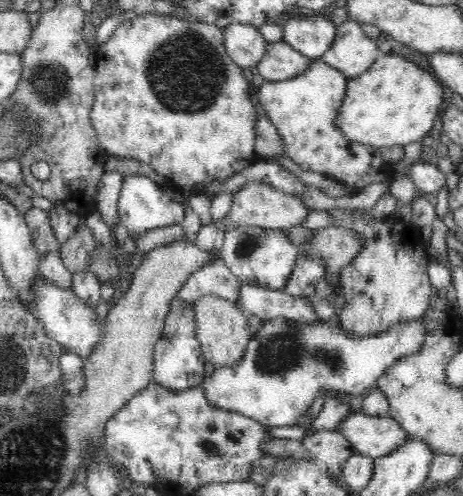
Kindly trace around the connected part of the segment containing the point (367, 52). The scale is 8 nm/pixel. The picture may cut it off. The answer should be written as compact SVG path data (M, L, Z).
M348 19L338 26L336 40L321 60L351 78L366 72L380 55L377 42L366 36L357 21Z

